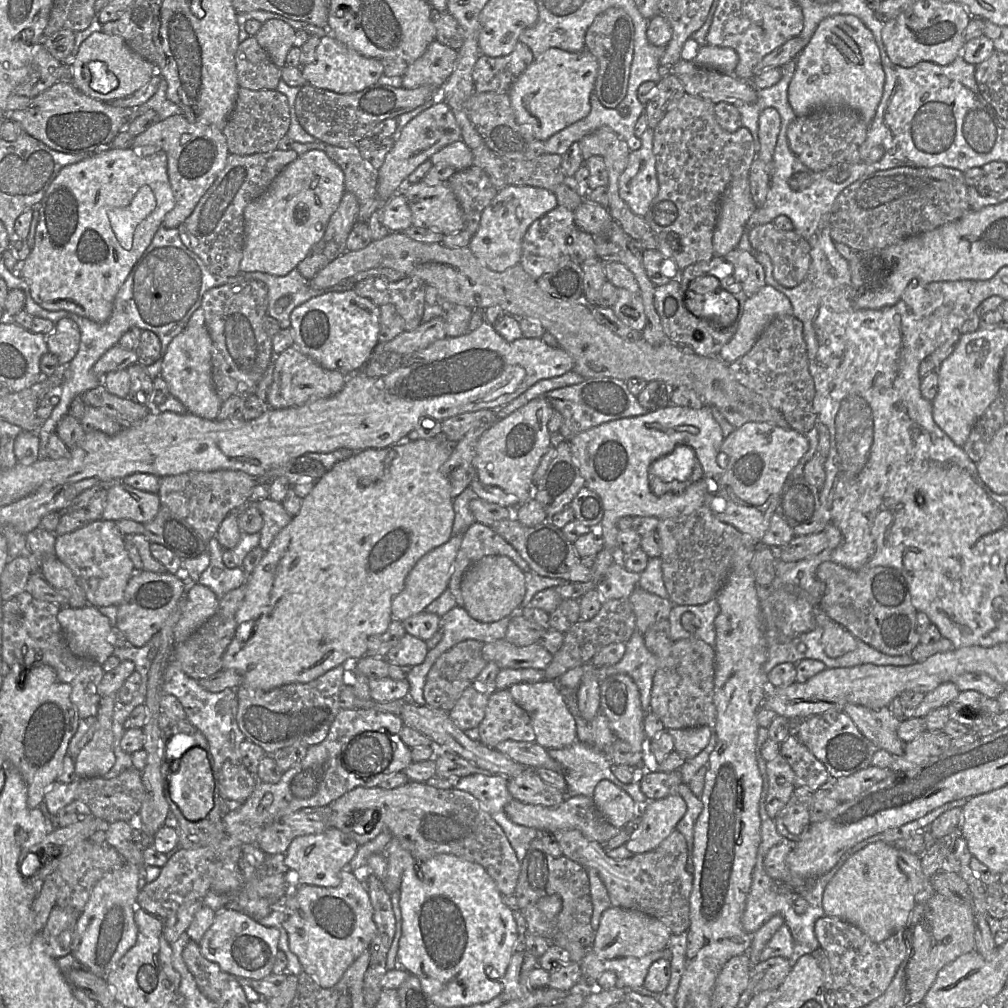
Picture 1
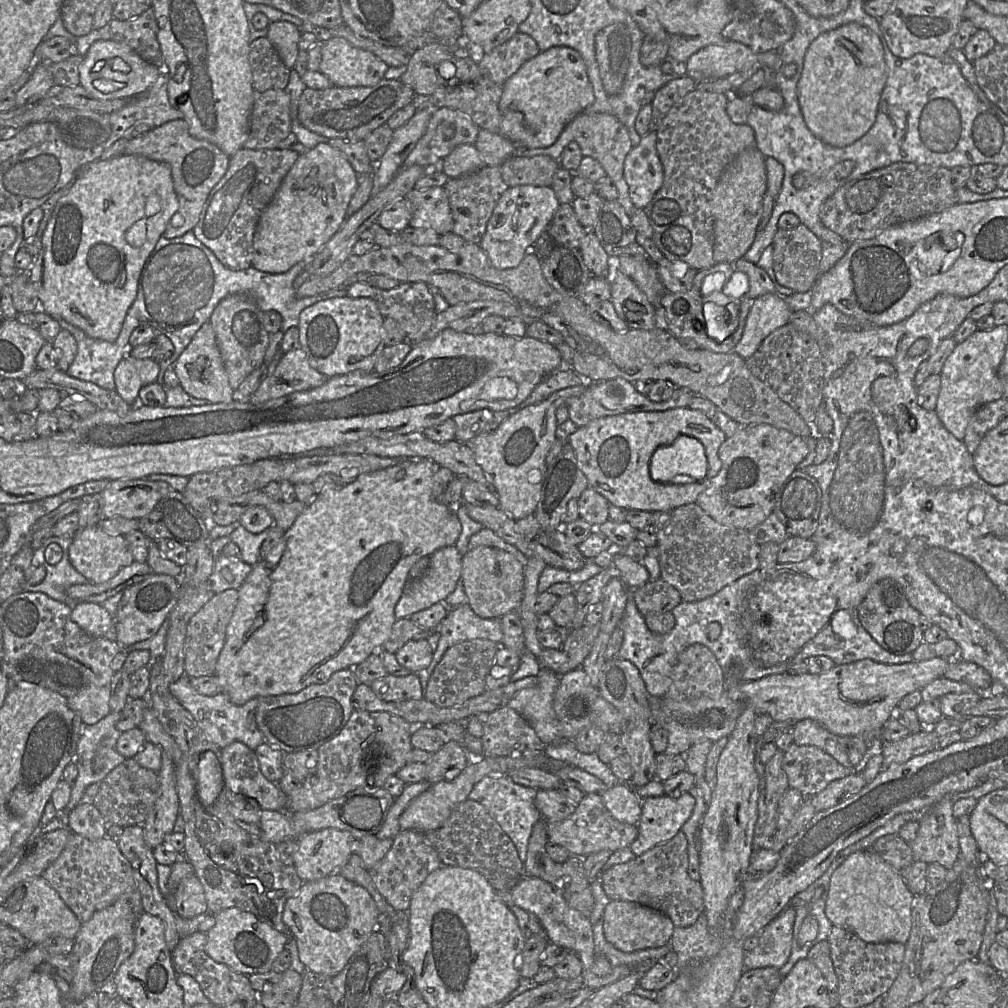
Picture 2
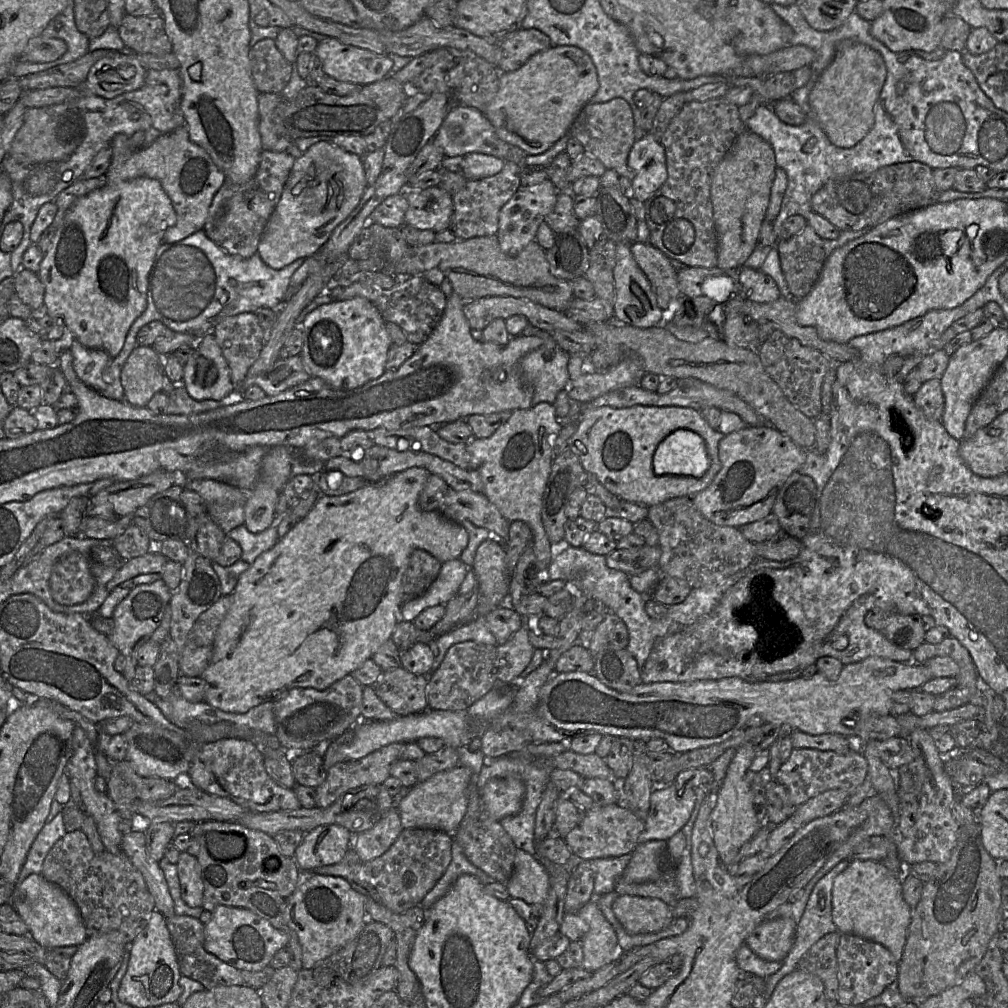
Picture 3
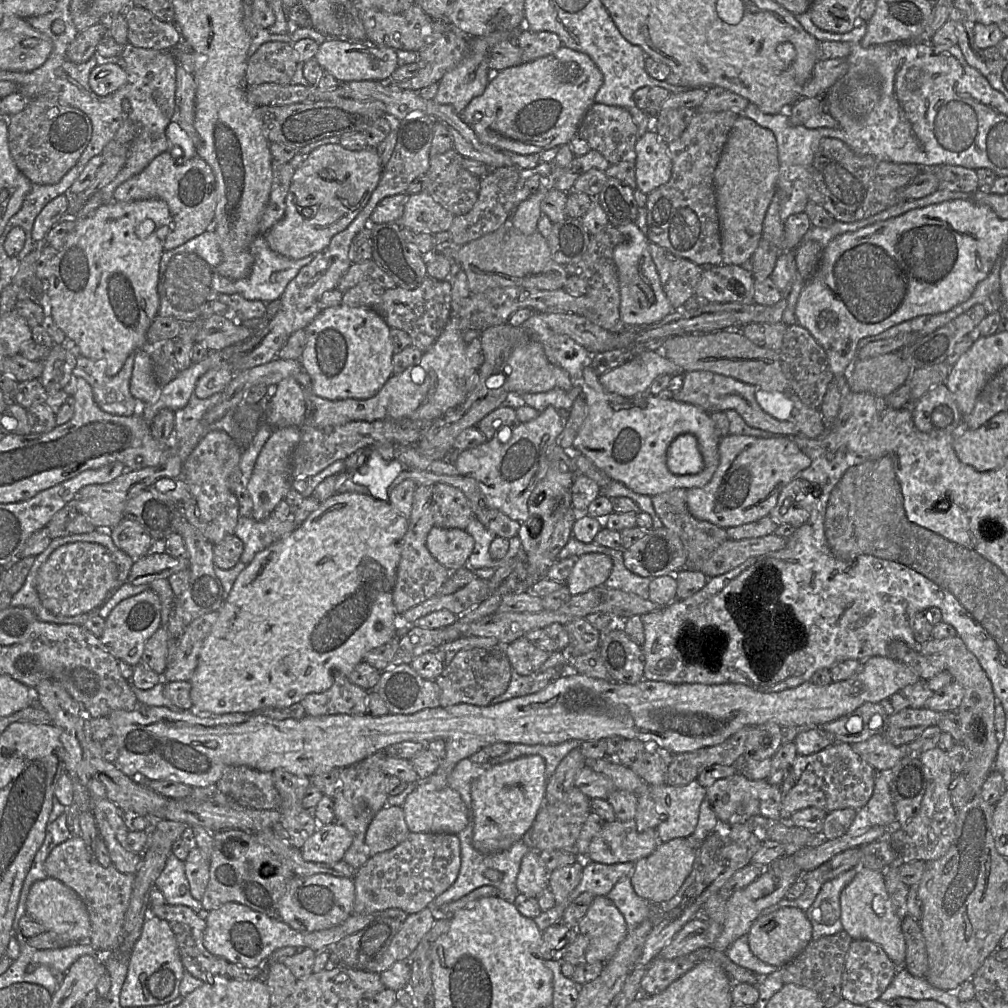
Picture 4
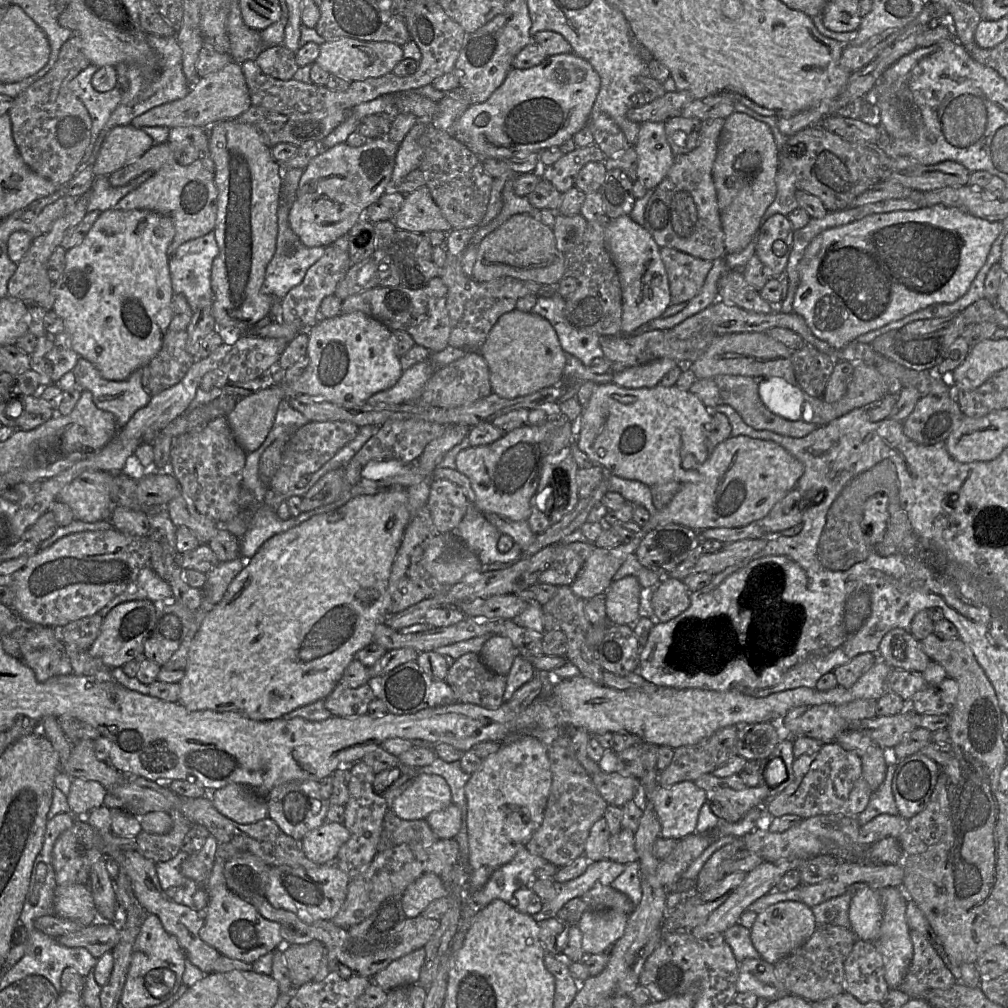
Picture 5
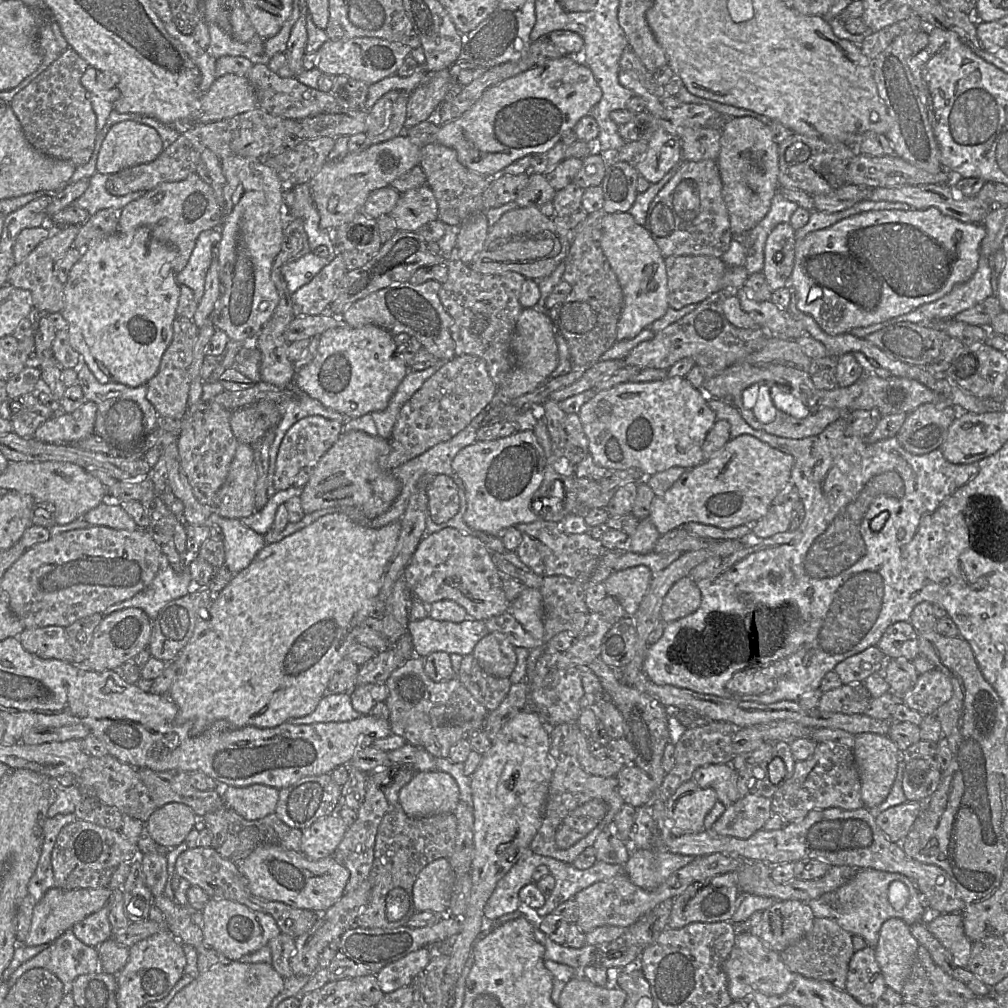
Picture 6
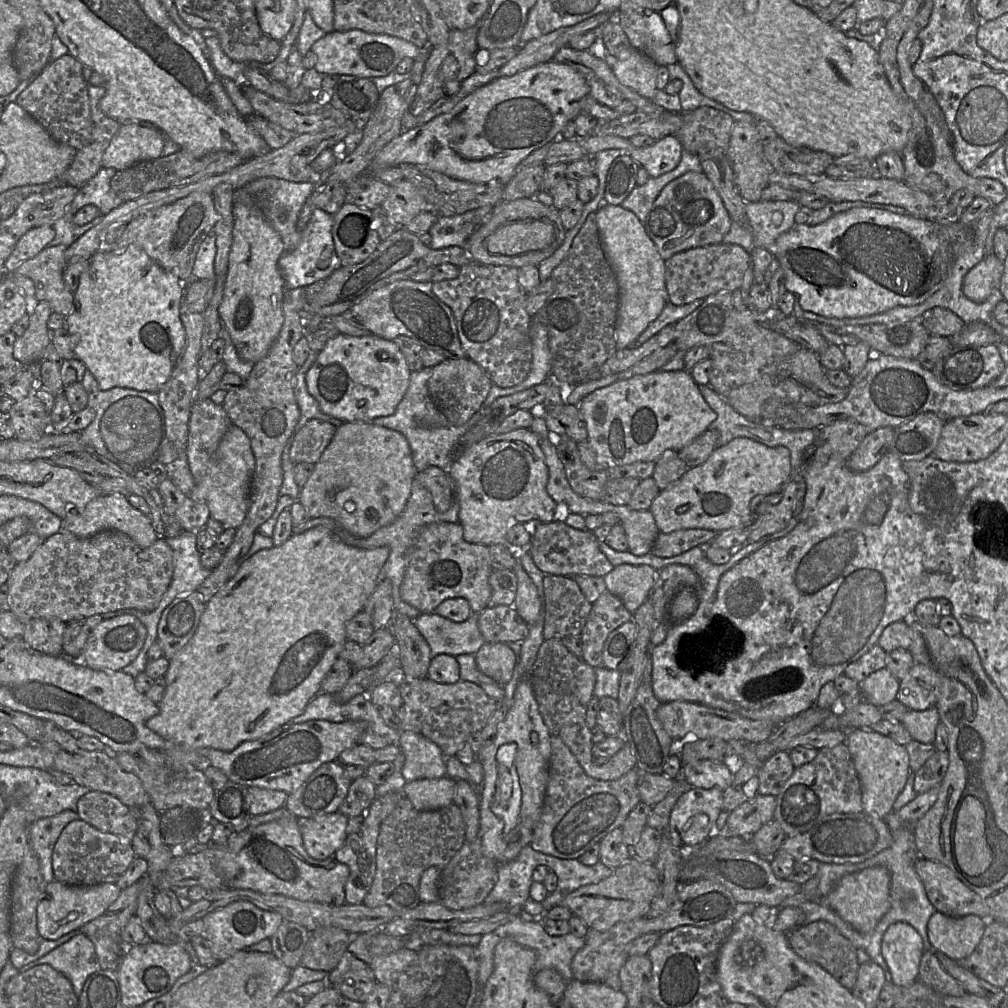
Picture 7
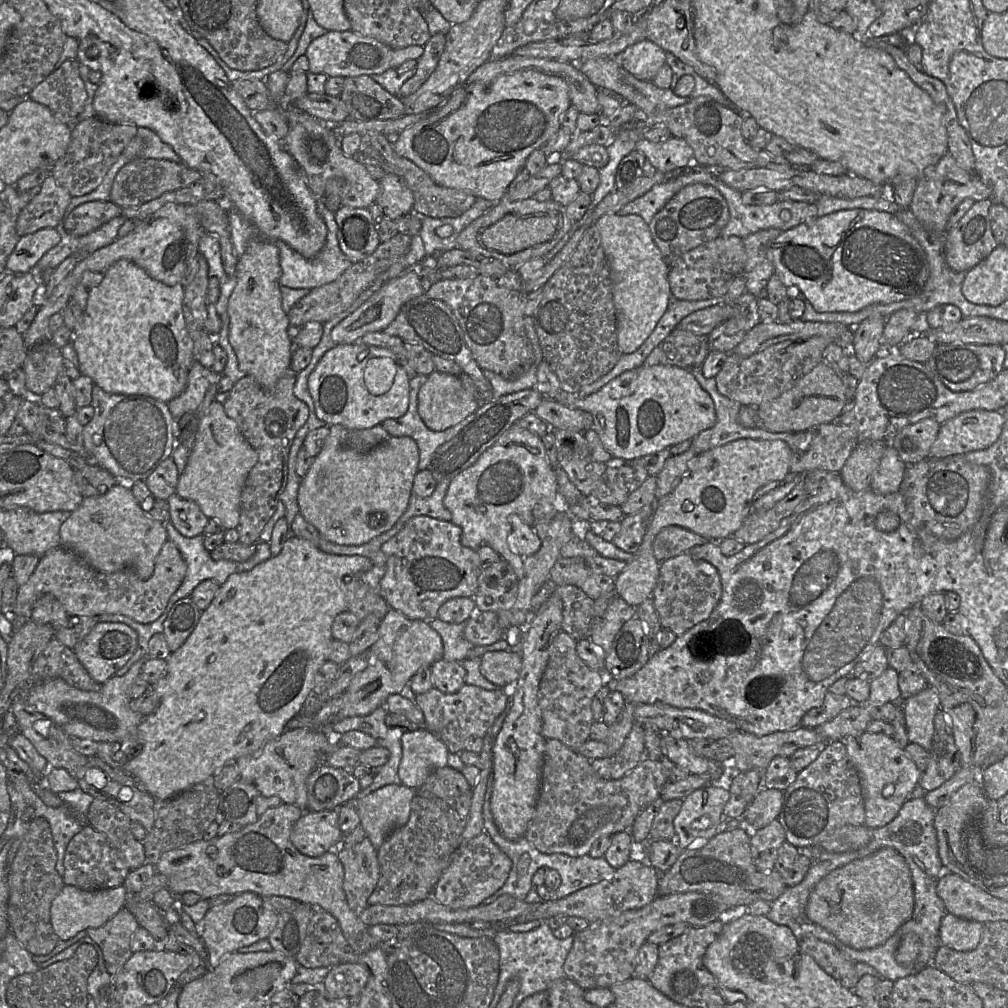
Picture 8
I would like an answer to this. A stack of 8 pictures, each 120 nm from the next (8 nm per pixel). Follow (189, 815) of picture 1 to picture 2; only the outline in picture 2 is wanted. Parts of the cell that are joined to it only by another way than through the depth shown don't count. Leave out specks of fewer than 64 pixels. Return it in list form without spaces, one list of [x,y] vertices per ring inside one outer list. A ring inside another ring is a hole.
[[[208,750],[200,755],[194,778],[201,805],[204,808],[212,806],[223,788],[222,768],[215,752]]]

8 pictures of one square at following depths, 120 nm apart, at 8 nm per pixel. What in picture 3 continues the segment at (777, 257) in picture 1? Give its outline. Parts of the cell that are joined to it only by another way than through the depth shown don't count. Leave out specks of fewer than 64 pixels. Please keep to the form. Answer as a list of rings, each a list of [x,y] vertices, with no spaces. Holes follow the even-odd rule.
[[[807,224],[798,234],[788,239],[778,240],[775,246],[789,292],[793,299],[801,299],[813,288],[825,263],[823,239],[816,234],[811,225]]]

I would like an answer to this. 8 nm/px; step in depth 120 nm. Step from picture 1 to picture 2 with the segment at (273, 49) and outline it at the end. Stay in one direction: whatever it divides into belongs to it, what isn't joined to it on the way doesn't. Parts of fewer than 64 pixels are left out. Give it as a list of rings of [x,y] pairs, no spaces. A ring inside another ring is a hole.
[[[288,21],[270,22],[266,38],[279,54],[284,65],[293,69],[299,52],[300,29]]]

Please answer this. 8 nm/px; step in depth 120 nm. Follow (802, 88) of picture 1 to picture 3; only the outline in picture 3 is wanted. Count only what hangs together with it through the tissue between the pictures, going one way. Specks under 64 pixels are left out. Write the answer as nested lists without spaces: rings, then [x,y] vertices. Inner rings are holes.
[[[853,39],[840,41],[830,64],[817,78],[809,94],[809,105],[828,140],[840,148],[860,142],[875,122],[875,104],[887,77],[883,57],[871,47]]]

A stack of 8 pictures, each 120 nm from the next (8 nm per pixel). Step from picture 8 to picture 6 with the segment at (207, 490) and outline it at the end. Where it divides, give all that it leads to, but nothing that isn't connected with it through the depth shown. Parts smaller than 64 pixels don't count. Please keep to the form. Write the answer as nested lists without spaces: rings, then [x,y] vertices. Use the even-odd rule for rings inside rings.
[[[238,443],[227,478],[214,498],[212,512],[228,519],[242,519],[255,510],[257,471],[251,445]]]

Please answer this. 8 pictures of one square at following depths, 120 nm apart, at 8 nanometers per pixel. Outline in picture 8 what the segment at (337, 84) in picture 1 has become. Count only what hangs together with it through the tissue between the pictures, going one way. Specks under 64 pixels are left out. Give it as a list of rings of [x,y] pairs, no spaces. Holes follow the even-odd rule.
[[[328,31],[313,40],[305,56],[309,61],[309,72],[325,74],[328,77],[357,77],[382,74],[390,68],[397,68],[408,59],[418,60],[424,53],[424,46],[409,46],[392,49],[378,40],[362,36],[353,31]]]

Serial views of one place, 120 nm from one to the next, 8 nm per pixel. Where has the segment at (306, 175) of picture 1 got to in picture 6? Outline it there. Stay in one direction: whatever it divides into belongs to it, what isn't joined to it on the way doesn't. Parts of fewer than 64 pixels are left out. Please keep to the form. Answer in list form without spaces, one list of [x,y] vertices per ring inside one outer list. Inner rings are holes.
[[[405,133],[391,140],[366,147],[359,152],[349,152],[335,161],[327,161],[308,182],[314,205],[319,213],[319,226],[334,231],[362,211],[369,195],[390,183],[400,175],[419,165],[421,148]]]

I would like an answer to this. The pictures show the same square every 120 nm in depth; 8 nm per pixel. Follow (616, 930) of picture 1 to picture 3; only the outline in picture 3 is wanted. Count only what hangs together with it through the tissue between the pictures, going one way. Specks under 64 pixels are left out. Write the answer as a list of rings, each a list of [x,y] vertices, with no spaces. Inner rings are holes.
[[[619,896],[612,910],[630,935],[659,932],[674,920],[673,908],[657,898]]]

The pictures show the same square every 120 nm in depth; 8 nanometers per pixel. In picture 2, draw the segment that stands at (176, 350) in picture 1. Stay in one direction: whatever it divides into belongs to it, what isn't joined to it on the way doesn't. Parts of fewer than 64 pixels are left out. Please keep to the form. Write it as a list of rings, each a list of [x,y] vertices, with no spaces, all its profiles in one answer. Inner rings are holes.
[[[205,322],[196,332],[189,345],[180,354],[173,365],[179,379],[179,385],[192,397],[205,399],[209,404],[230,403],[234,390],[219,351],[215,332],[210,322]]]

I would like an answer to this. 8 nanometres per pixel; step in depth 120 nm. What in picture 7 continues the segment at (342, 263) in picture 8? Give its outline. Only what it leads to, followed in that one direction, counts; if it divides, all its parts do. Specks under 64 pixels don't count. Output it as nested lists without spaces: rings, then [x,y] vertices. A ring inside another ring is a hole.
[[[319,208],[314,209],[305,229],[301,232],[301,241],[298,246],[292,252],[284,251],[278,261],[287,289],[305,287],[317,281],[326,280],[335,270],[342,267],[335,251],[332,228],[333,215]],[[326,248],[331,251],[331,263],[326,269],[319,269],[317,262]]]

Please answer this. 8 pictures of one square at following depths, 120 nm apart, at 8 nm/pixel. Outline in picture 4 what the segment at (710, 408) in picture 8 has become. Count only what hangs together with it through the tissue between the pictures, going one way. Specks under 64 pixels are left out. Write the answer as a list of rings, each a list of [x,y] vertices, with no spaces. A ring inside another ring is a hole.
[[[592,366],[583,369],[582,394],[587,404],[587,414],[573,441],[574,452],[580,452],[614,481],[623,483],[634,492],[650,497],[674,488],[694,488],[705,486],[712,478],[720,463],[720,434],[710,417],[711,413],[685,402],[676,401],[668,390],[652,395],[649,393],[623,397],[608,392],[599,382],[599,375]],[[683,433],[693,434],[698,441],[703,456],[704,468],[697,474],[675,475],[667,467],[667,451],[670,444]]]

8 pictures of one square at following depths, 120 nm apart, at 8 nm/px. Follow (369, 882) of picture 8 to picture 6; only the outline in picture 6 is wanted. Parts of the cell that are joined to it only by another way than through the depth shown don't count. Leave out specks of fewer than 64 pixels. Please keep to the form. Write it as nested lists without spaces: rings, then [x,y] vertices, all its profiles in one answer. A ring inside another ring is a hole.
[[[367,774],[367,789],[363,803],[356,810],[356,821],[347,828],[347,831],[333,854],[333,858],[350,873],[349,880],[345,887],[348,893],[356,889],[364,880],[369,879],[373,860],[374,845],[378,826],[389,807],[383,789],[376,786]]]

